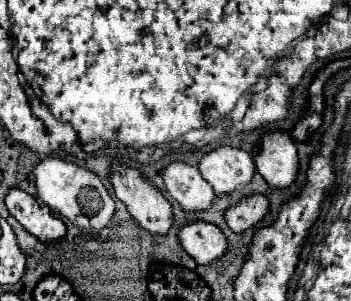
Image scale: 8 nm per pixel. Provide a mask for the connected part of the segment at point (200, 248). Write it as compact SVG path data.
M191 223L179 231L183 249L199 263L209 265L221 259L227 251L227 237L211 223Z

